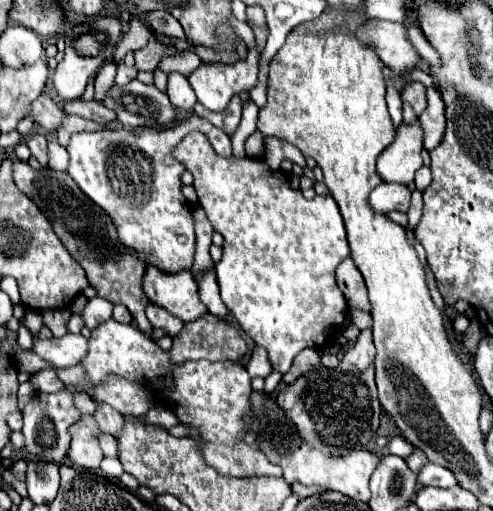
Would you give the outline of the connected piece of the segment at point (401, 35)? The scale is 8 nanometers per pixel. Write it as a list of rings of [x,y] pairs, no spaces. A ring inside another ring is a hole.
[[[371,21],[369,25],[365,25],[357,33],[357,37],[365,39],[365,43],[369,43],[377,51],[381,61],[393,73],[405,75],[411,69],[415,69],[415,63],[417,63],[419,55],[413,49],[413,45],[407,41],[405,25],[385,23],[385,21]]]

